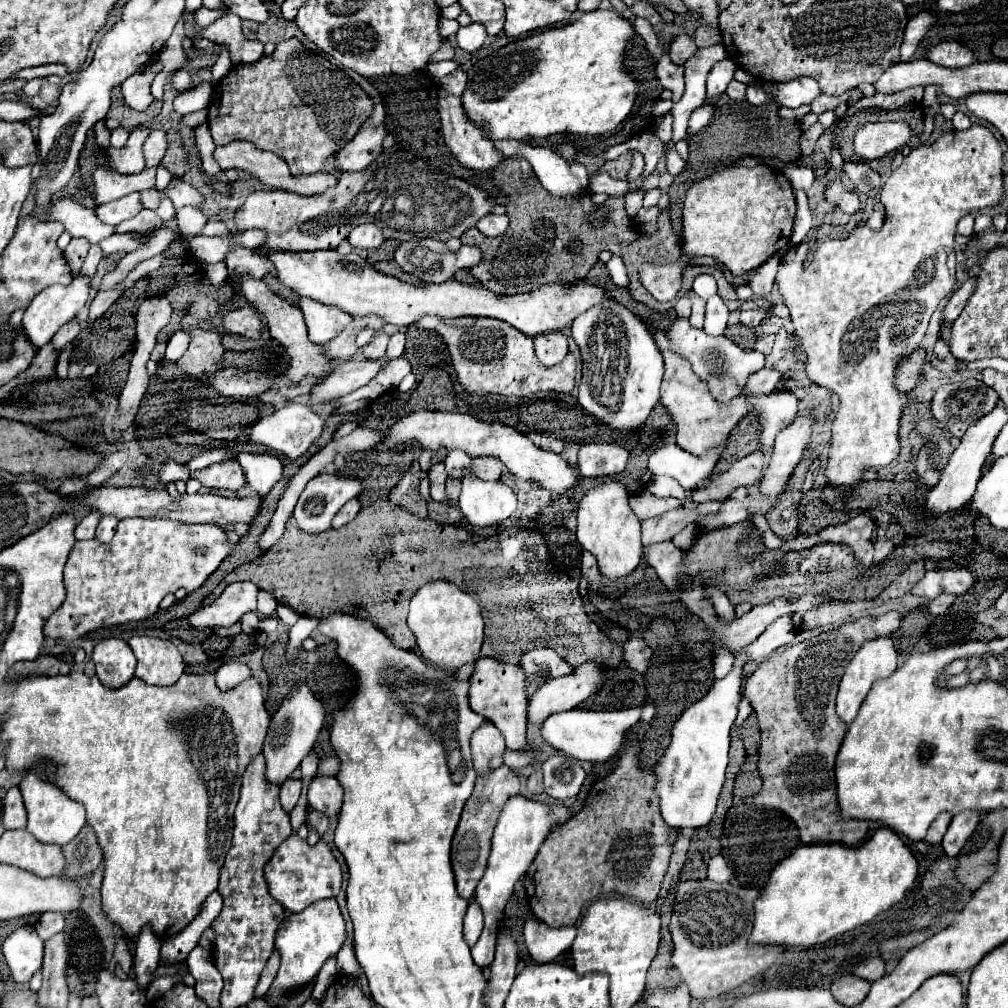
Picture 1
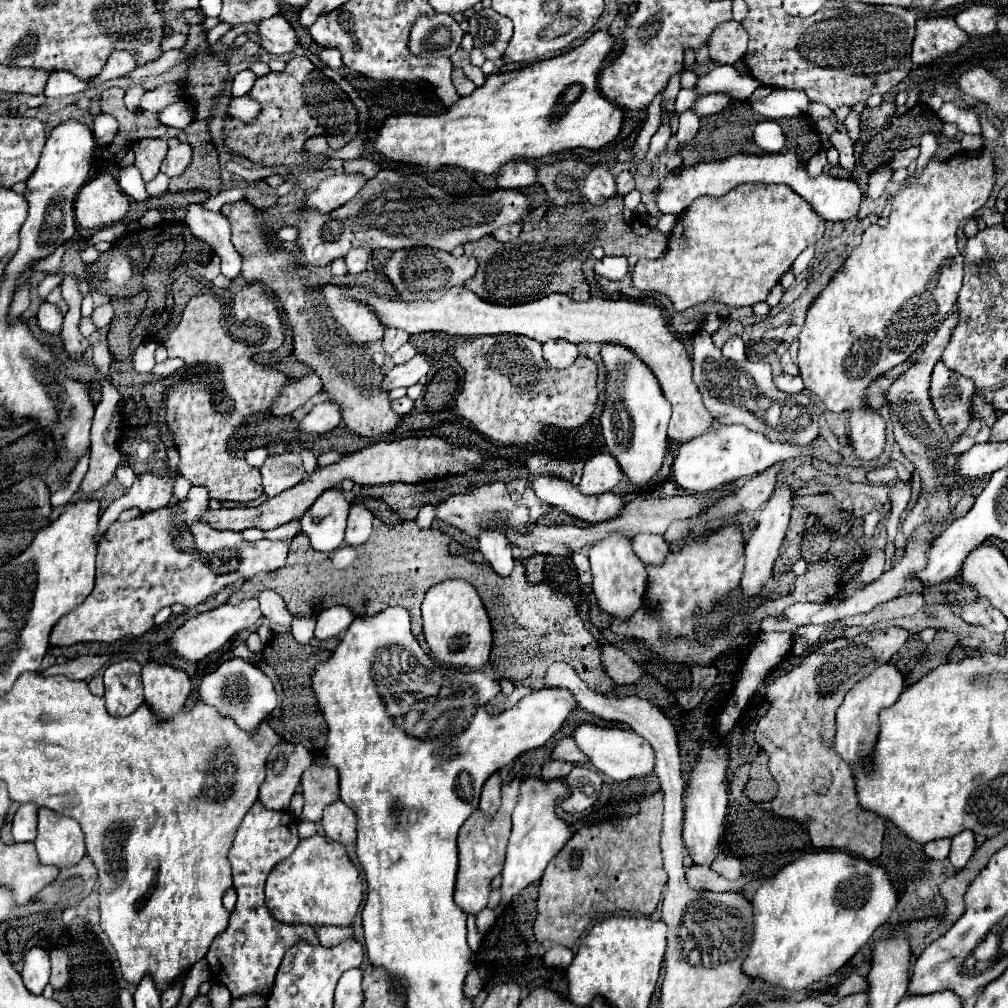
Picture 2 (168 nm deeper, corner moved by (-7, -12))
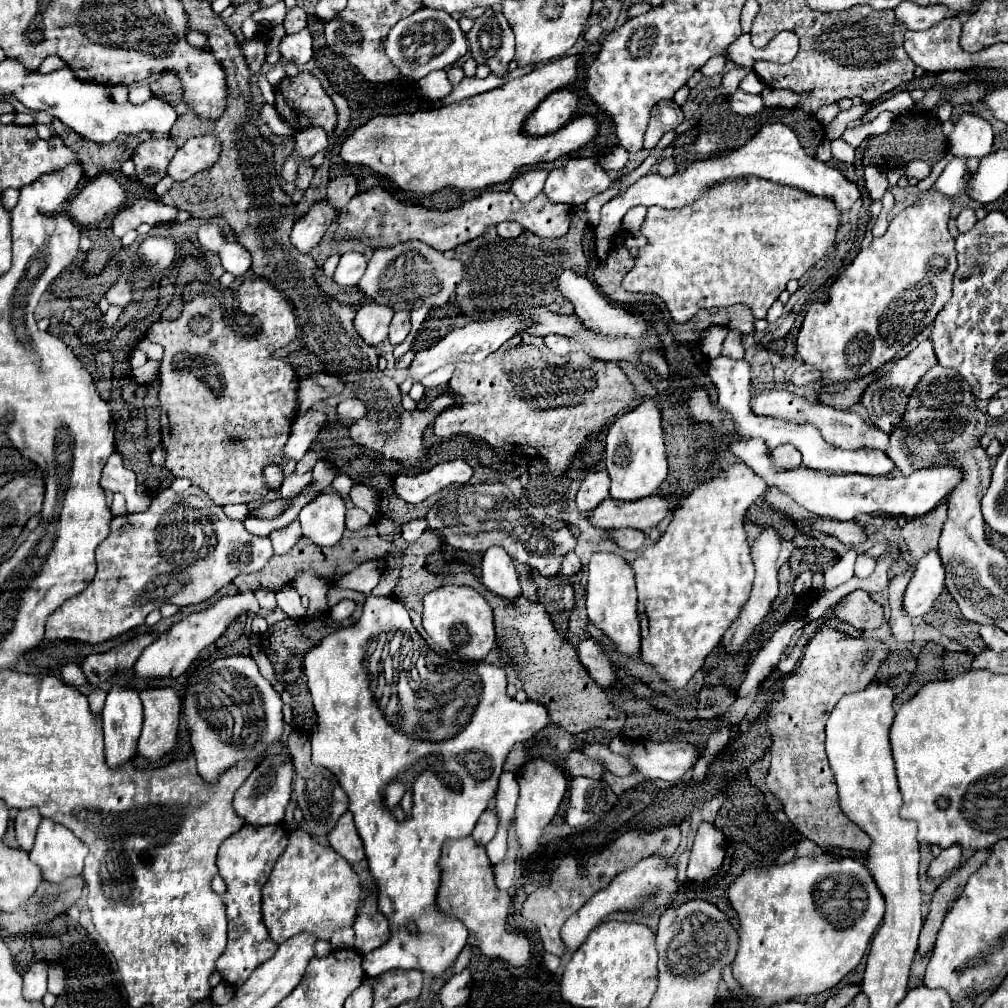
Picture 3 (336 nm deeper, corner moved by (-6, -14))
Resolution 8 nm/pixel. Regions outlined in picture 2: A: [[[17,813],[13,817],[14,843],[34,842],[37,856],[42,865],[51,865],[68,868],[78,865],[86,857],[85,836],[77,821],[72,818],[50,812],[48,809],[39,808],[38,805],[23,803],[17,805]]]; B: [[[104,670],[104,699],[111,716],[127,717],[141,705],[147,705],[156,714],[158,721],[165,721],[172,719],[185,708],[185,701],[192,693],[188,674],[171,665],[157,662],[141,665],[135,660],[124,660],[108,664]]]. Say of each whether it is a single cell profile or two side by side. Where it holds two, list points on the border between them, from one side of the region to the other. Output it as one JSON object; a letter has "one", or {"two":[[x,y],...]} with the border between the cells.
{"A":{"two":[[40,808],[37,812],[37,831],[34,842]]},"B":{"two":[[142,665],[141,684],[144,704]]}}

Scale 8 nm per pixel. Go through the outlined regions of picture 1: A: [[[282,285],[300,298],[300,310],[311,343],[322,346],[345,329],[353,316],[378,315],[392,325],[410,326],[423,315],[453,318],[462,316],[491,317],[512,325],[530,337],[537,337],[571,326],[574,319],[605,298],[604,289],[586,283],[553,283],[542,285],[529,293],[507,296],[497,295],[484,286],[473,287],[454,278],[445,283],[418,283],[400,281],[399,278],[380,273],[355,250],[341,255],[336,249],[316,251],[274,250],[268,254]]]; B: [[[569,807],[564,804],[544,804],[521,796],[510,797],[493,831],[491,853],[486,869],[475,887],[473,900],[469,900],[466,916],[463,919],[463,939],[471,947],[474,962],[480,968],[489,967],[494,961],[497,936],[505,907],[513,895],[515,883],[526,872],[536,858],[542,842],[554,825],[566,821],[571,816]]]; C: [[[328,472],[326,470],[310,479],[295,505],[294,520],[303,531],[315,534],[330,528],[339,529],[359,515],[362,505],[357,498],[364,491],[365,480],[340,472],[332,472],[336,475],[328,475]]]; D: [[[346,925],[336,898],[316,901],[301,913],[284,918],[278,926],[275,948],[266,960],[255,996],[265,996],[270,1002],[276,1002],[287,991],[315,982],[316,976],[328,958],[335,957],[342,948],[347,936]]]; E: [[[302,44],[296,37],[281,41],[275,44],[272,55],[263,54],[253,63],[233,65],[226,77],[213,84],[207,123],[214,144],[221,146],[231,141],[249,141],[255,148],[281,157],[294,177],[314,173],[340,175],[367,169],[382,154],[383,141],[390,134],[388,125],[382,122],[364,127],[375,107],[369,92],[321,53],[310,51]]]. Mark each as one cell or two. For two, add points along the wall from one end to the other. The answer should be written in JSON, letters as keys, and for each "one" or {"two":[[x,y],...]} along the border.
{"A":{"two":[[300,298],[306,296],[325,304],[337,306],[353,315]]},"B":{"two":[[473,900],[481,911],[483,927],[471,948]]},"C":{"two":[[356,498],[350,498],[333,515],[330,522],[331,527]]},"D":{"two":[[275,947],[279,952],[279,967],[269,988],[264,993],[265,995]]},"E":{"two":[[362,125],[359,131],[337,153],[335,160],[337,174]]}}

